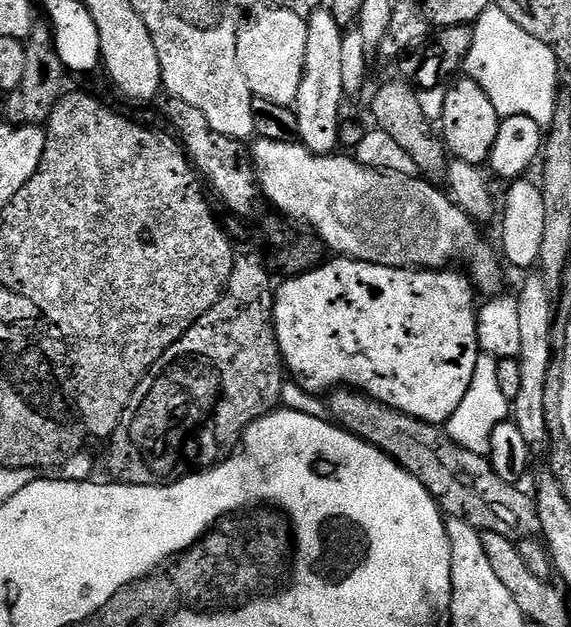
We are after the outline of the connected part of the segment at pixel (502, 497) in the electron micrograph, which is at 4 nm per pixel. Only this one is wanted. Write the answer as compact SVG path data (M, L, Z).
M337 387L327 397L328 409L332 412L330 417L335 424L394 458L407 473L420 480L422 487L426 487L428 494L448 517L462 519L470 523L470 527L485 533L497 532L496 521L505 521L521 529L525 538L541 536L535 500L529 494L527 497L518 486L512 485L511 480L502 479L487 456L456 445L441 426L391 409L389 405L351 387Z

